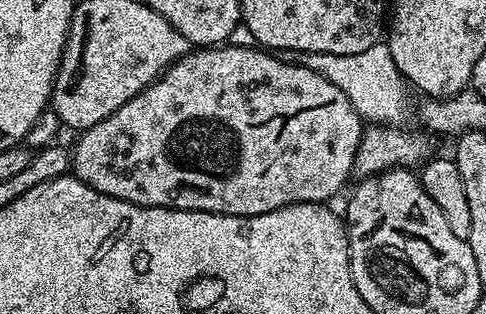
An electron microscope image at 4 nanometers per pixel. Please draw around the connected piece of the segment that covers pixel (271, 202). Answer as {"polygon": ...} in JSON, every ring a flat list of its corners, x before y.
{"polygon":[[235,42,226,46,199,46,182,56,148,88,129,98,121,110,109,114,109,118,97,122,97,126,86,129,80,135,83,137,73,147,74,176,101,194,109,194,130,204,140,204,143,208,180,208,186,212,220,212,223,216,256,216,269,214,290,204,331,202,343,187,348,187,347,179,355,172,355,155,363,137,364,121,342,90,333,86,333,82,315,71,314,67,286,64,283,61,286,59,262,47,250,47,238,48]]}

